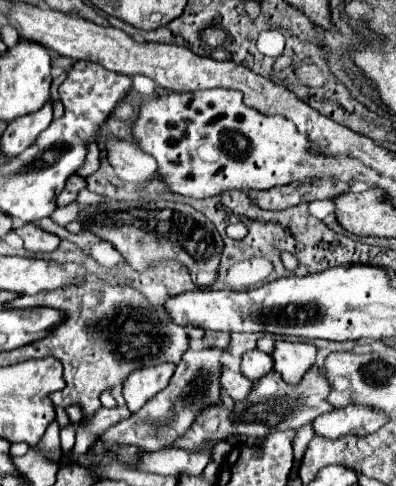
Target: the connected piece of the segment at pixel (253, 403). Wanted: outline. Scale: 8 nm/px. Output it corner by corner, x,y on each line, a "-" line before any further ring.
319,366
305,372
303,380
299,384
283,384
283,378
279,372
269,372
261,380
253,384
253,392
247,396
245,402
237,402
233,410
225,408
223,404
205,408
201,416
195,420
191,430
181,436
173,446
185,448
185,450
199,450
205,446
213,446
219,440
225,440
231,434
237,436
251,436
251,438
265,438
271,432
277,430
289,430
289,428
303,428
305,422
311,422
317,418
317,414
333,412
335,408
327,404
327,380
319,376

